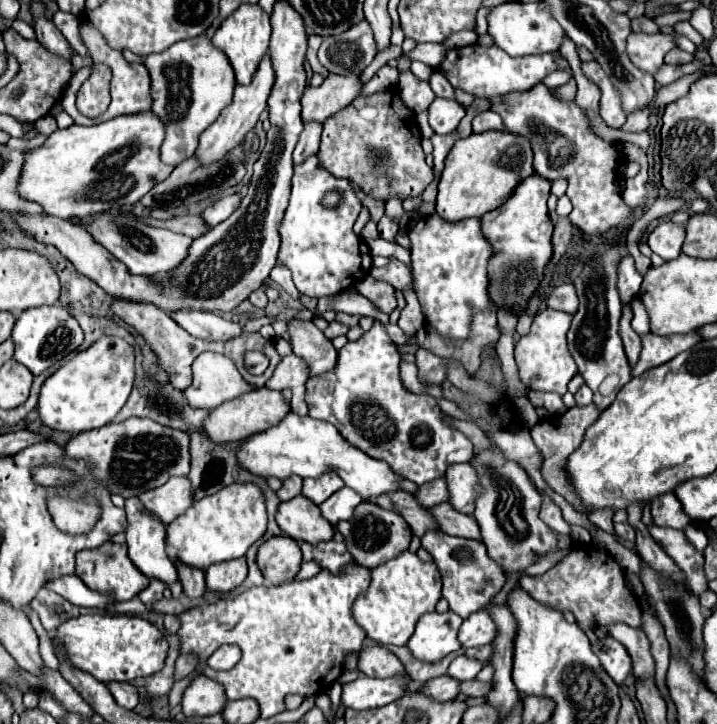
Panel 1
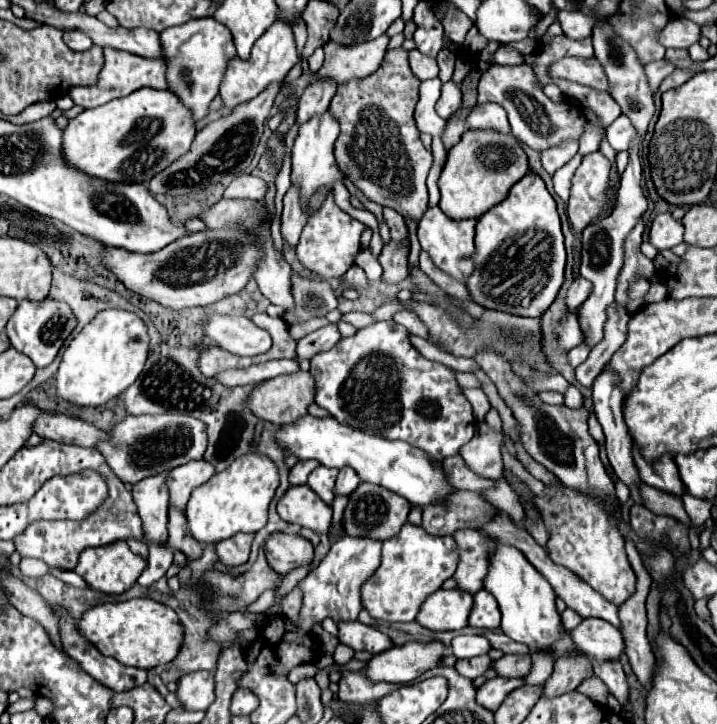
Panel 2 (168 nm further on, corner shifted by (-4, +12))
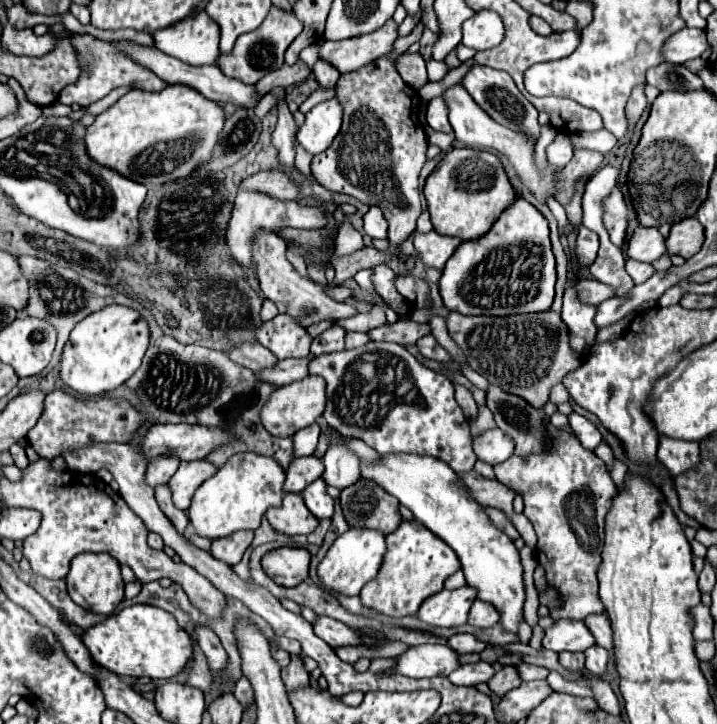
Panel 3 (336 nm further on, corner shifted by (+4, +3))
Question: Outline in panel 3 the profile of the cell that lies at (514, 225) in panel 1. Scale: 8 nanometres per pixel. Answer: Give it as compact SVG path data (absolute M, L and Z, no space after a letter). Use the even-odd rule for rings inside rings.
M518 197L490 227L488 233L474 241L464 241L454 257L446 263L440 277L440 295L450 311L462 315L512 315L512 313L542 313L548 311L554 299L556 283L556 259L548 239L546 217L526 199Z

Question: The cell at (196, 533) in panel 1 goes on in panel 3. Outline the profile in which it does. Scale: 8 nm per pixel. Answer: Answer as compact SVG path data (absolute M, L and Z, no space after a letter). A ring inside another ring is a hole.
M236 453L218 473L204 481L192 497L188 519L200 537L220 539L236 531L256 531L268 507L280 505L284 491L284 469L270 457L258 453Z

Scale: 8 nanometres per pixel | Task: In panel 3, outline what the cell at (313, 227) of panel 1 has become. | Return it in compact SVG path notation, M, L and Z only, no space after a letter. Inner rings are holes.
M328 99L318 103L314 109L306 113L306 121L300 127L296 139L302 149L306 149L312 157L326 151L334 137L338 135L342 125L342 107L338 99Z

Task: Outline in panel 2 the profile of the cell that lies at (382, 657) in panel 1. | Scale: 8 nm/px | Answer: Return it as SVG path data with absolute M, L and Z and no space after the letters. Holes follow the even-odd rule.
M358 620L354 622L338 622L338 640L350 648L354 648L356 652L360 650L368 650L372 654L384 652L392 646L392 640L382 634L380 630L366 626Z

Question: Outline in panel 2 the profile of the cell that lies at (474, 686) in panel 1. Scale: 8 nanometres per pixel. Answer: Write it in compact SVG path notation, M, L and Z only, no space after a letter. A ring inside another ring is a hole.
M506 654L500 660L492 662L492 666L496 668L498 676L506 676L506 678L524 678L530 668L532 668L532 660L530 656L520 656L520 654Z

